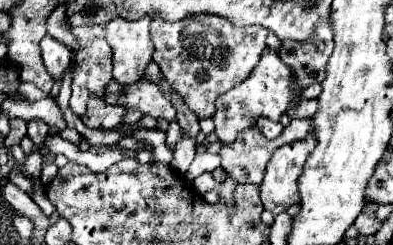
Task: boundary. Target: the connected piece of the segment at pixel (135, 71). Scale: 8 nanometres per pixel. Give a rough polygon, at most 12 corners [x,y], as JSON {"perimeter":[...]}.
{"perimeter":[[113,19],[113,79],[137,83],[151,63],[149,23]]}

